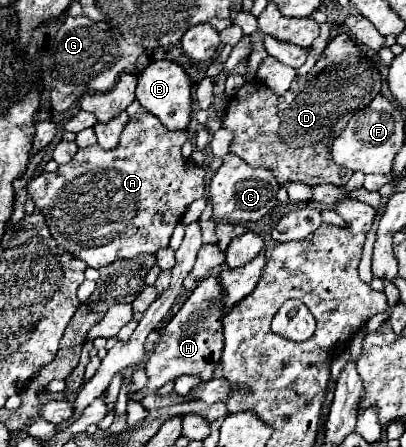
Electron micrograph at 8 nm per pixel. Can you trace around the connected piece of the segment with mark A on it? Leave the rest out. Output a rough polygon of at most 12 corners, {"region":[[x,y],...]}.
{"region":[[143,113],[27,193],[93,269],[169,245],[205,167]]}

